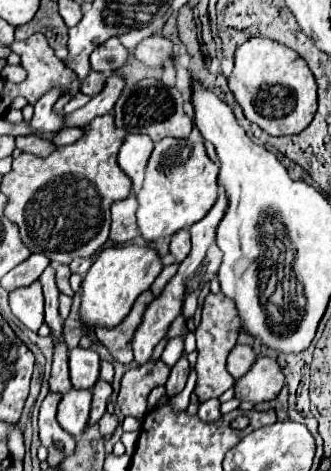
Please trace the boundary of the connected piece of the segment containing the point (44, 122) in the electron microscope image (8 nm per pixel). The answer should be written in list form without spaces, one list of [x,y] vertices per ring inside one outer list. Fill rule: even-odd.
[[[52,89],[34,105],[34,117],[28,121],[28,125],[34,133],[48,133],[48,131],[56,131],[56,127],[60,127],[62,115],[52,111],[52,105],[56,103],[56,99],[60,95],[62,95],[60,89]]]

